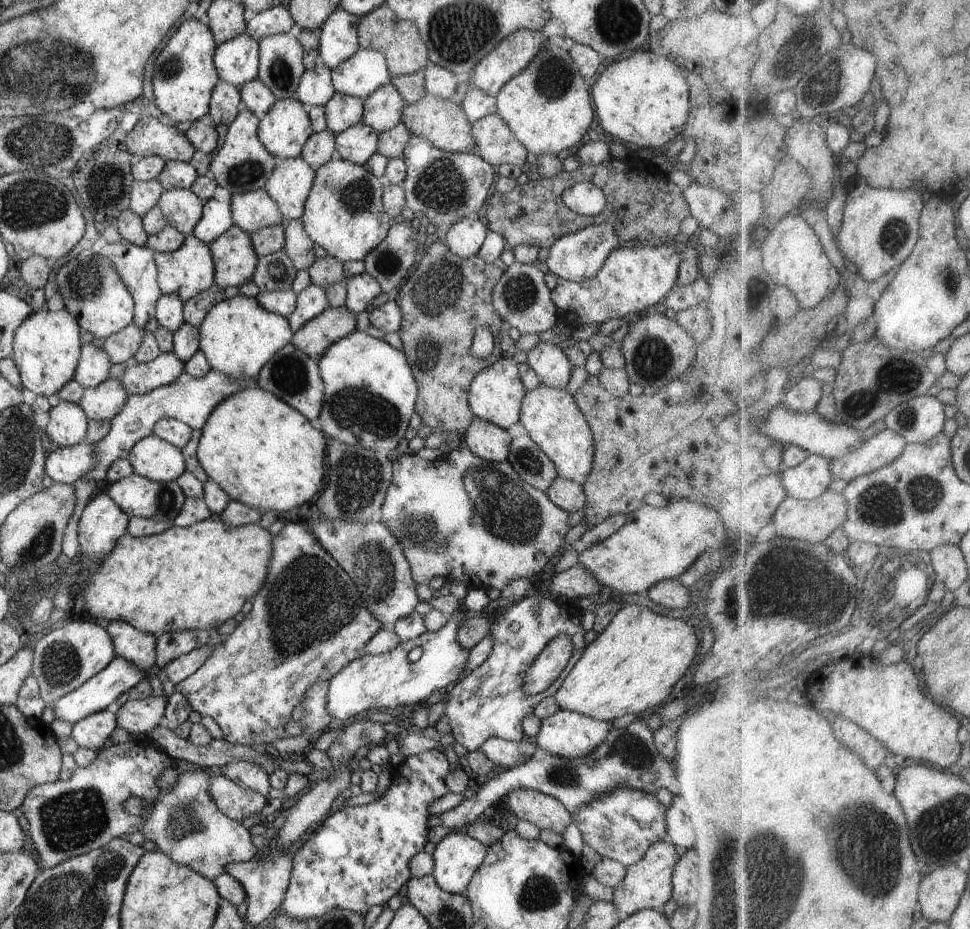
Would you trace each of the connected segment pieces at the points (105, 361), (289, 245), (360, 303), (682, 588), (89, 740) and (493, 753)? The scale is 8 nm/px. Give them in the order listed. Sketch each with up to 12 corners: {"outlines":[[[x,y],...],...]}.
{"outlines":[[[83,344],[73,379],[85,389],[109,378],[102,347]],[[301,219],[287,221],[284,252],[298,271],[317,258]],[[368,273],[346,278],[345,305],[359,314],[381,293]],[[678,579],[653,584],[648,596],[668,610],[691,606],[690,589]],[[112,708],[73,724],[80,747],[103,748],[117,726]],[[492,737],[481,748],[504,769],[525,763],[533,740]]]}

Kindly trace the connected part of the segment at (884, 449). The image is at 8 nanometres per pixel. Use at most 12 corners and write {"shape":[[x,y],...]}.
{"shape":[[887,428],[833,459],[851,483],[898,460],[909,444]]}

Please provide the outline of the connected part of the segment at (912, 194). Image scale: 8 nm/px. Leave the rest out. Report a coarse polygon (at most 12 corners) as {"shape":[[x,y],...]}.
{"shape":[[858,171],[836,238],[870,282],[921,240],[916,189],[870,186]]}

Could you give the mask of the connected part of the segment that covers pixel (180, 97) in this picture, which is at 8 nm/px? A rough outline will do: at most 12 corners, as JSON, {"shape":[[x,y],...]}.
{"shape":[[186,19],[158,54],[154,100],[175,124],[220,81],[208,25]]}

